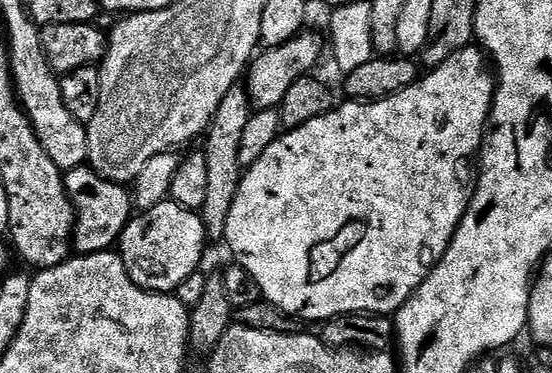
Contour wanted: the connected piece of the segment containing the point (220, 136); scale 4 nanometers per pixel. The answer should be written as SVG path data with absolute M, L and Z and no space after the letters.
M237 86L221 98L221 106L217 106L217 114L209 122L201 151L205 154L206 169L209 170L209 191L205 197L205 206L201 209L203 225L207 227L207 235L212 241L224 239L223 231L229 216L229 206L237 196L241 179L241 137L253 111L253 105L246 87Z

